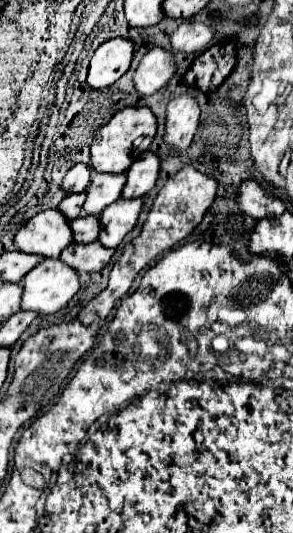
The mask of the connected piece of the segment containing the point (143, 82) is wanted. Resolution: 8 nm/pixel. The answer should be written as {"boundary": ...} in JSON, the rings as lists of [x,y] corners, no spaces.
{"boundary":[[[154,47],[144,55],[140,67],[134,73],[136,91],[148,97],[160,91],[162,87],[166,87],[176,71],[178,71],[178,65],[174,61],[174,55],[162,47]]]}

